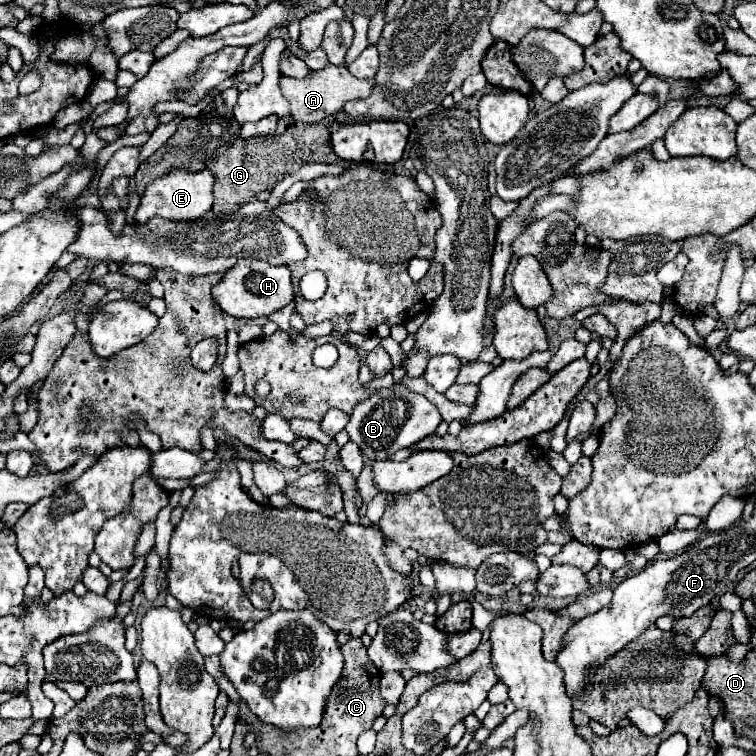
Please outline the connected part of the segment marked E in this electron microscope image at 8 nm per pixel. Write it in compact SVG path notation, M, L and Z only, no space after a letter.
M172 170L164 178L154 180L146 188L134 218L138 224L148 224L154 216L160 216L164 220L198 220L212 208L212 202L214 202L214 176L210 170L202 172Z

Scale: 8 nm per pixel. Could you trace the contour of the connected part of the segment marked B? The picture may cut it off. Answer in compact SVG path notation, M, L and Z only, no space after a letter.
M392 386L374 392L366 402L358 404L350 414L346 432L368 460L386 460L400 448L414 446L418 440L434 434L440 422L440 412L422 394L414 394L404 386Z

